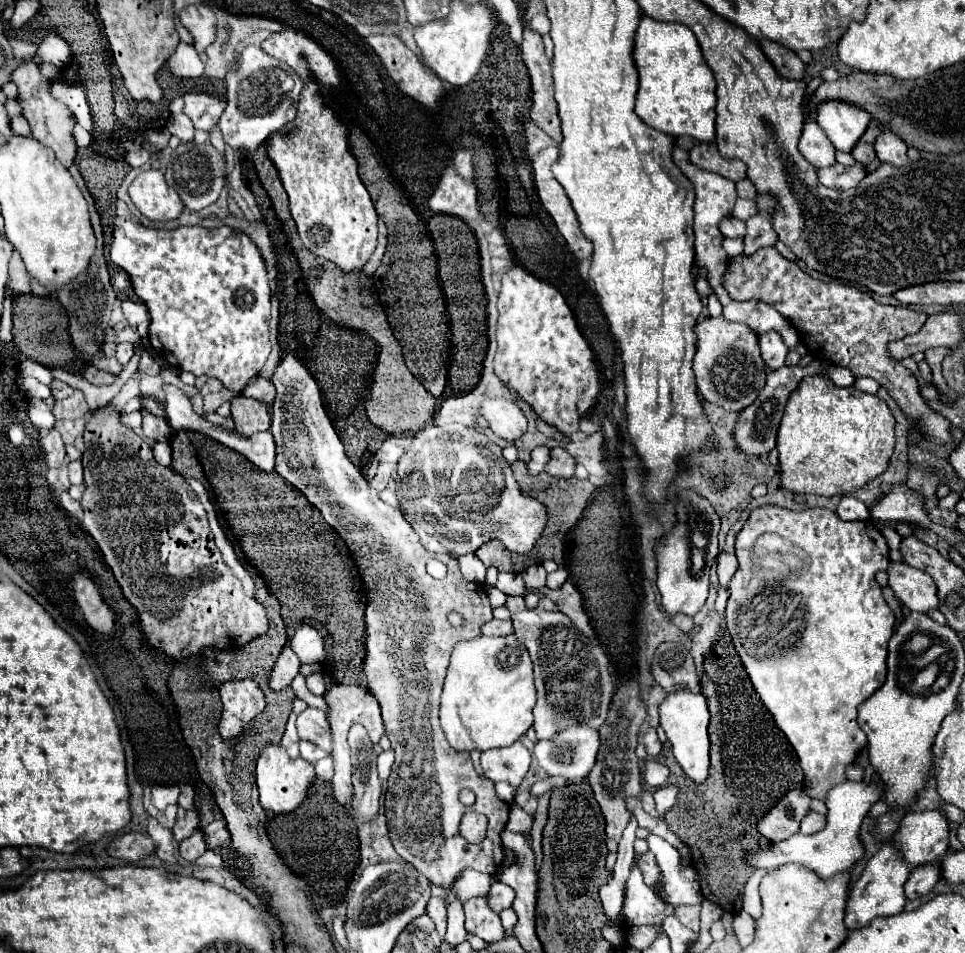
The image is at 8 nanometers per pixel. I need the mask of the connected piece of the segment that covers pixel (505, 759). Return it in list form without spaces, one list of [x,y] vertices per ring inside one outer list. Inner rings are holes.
[[[516,742],[514,746],[486,750],[482,754],[482,770],[484,770],[486,778],[490,778],[494,782],[510,782],[512,786],[518,788],[522,778],[528,772],[530,758],[532,756],[530,756],[528,748],[524,748],[520,742]]]

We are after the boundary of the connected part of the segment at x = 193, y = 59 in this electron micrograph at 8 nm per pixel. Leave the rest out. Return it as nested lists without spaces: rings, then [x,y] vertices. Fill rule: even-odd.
[[[180,42],[172,58],[168,60],[168,70],[178,78],[196,78],[204,74],[204,62],[200,60],[194,46]]]

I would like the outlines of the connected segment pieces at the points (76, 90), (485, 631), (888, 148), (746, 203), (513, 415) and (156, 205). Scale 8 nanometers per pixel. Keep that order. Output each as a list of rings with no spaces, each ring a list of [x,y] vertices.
[[[54,82],[52,84],[52,94],[60,100],[60,102],[66,102],[72,112],[76,114],[78,118],[78,124],[88,130],[90,134],[94,132],[94,122],[92,122],[92,110],[90,110],[90,104],[86,100],[86,94],[80,86],[72,86],[72,84],[60,84],[60,82]]]
[[[492,618],[490,622],[482,626],[481,634],[485,636],[508,636],[508,634],[512,634],[512,622]]]
[[[884,128],[882,134],[878,134],[874,142],[874,150],[880,162],[888,162],[892,166],[904,166],[908,162],[906,144],[888,128]]]
[[[738,198],[736,200],[736,206],[734,206],[734,212],[732,212],[732,216],[734,218],[740,218],[740,220],[748,220],[748,218],[752,218],[752,216],[756,216],[758,214],[758,206],[756,204],[756,199],[745,199]]]
[[[502,398],[484,400],[480,406],[480,414],[486,418],[490,430],[496,436],[510,442],[518,440],[528,426],[528,420],[524,418],[522,410],[510,400],[502,400]]]
[[[144,170],[130,184],[128,194],[134,206],[150,220],[166,222],[180,216],[184,204],[178,194],[166,184],[162,170]]]

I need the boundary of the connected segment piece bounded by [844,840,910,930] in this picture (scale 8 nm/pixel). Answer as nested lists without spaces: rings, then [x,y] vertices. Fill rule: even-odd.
[[[890,840],[882,844],[882,848],[868,860],[862,876],[854,882],[850,892],[850,902],[846,910],[846,926],[848,930],[864,928],[870,920],[878,916],[896,916],[904,912],[906,896],[904,896],[904,882],[910,876],[910,868],[906,862],[898,862],[898,854],[894,854],[894,846],[890,846]]]

